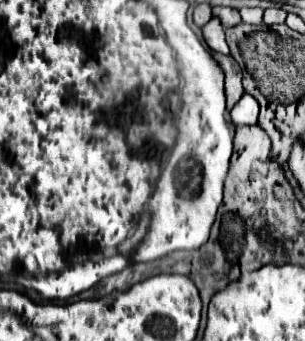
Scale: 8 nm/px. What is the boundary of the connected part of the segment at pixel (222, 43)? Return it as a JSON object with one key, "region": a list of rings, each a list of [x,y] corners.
{"region":[[[212,17],[204,27],[202,27],[202,35],[204,35],[204,41],[208,43],[210,49],[214,51],[220,51],[224,55],[228,55],[228,45],[226,45],[226,39],[224,39],[224,27],[220,25],[220,19],[218,17]]]}

